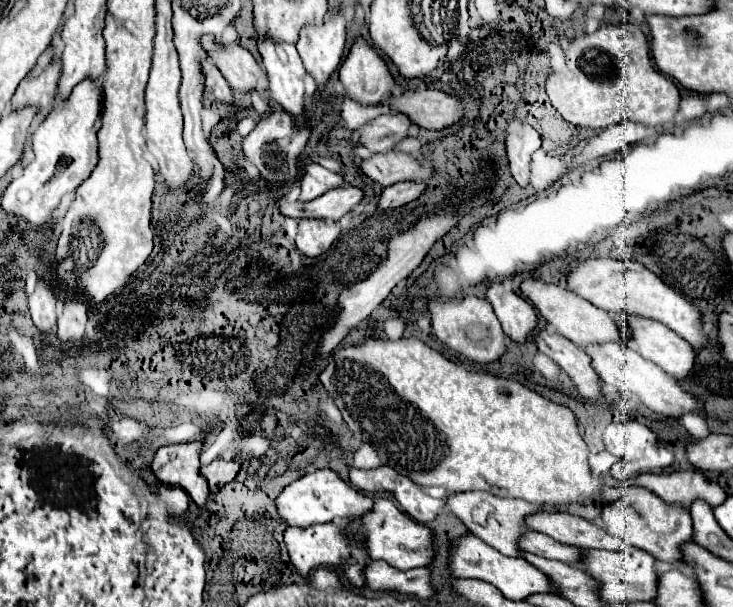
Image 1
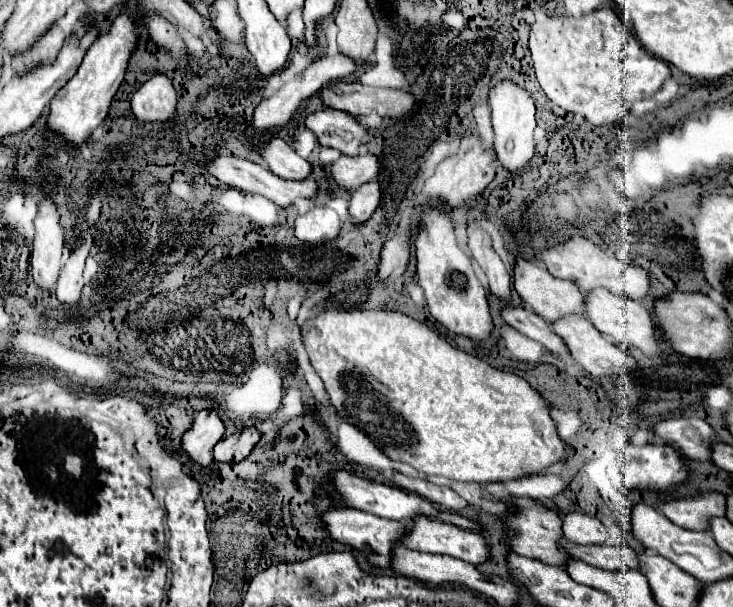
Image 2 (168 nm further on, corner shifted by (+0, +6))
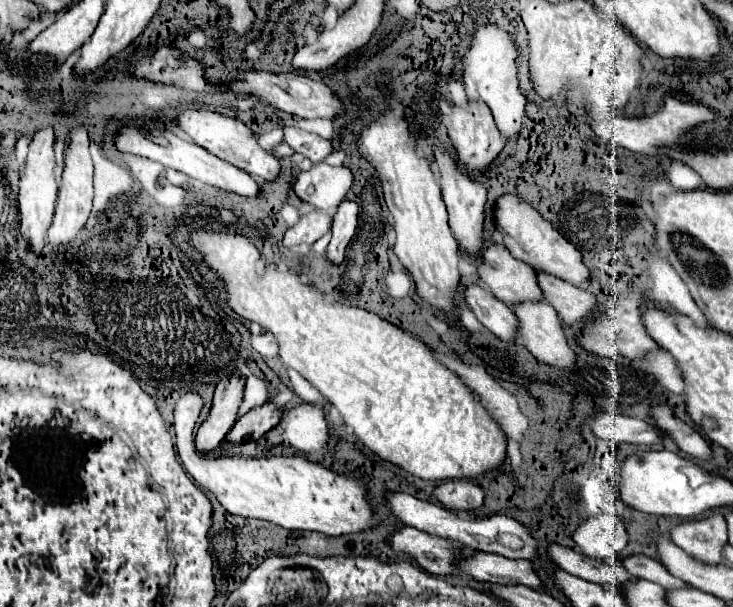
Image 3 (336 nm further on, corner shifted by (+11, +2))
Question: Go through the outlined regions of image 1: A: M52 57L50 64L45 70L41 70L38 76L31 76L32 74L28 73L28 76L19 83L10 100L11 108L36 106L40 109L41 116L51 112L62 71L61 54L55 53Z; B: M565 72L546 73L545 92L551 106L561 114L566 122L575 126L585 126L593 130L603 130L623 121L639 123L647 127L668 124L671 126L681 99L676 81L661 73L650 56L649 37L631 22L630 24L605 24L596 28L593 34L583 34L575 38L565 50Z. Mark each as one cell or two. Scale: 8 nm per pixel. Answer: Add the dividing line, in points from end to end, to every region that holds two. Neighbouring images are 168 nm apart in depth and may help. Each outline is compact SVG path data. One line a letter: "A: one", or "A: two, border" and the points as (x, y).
A: one
B: one

